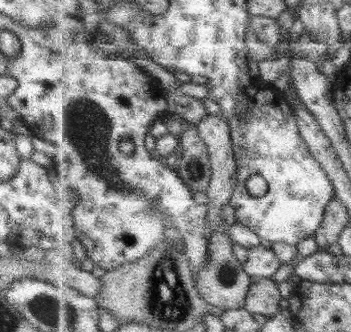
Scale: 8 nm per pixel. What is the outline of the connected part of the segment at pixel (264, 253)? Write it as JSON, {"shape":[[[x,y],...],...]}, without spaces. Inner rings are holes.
{"shape":[[[222,218],[222,229],[230,241],[232,242],[232,252],[234,256],[242,263],[242,270],[245,270],[251,277],[270,278],[272,274],[278,272],[278,268],[282,266],[281,260],[272,248],[264,248],[264,246],[256,246],[254,248],[246,248],[238,244],[235,240],[231,240],[229,227],[225,219]]]}

